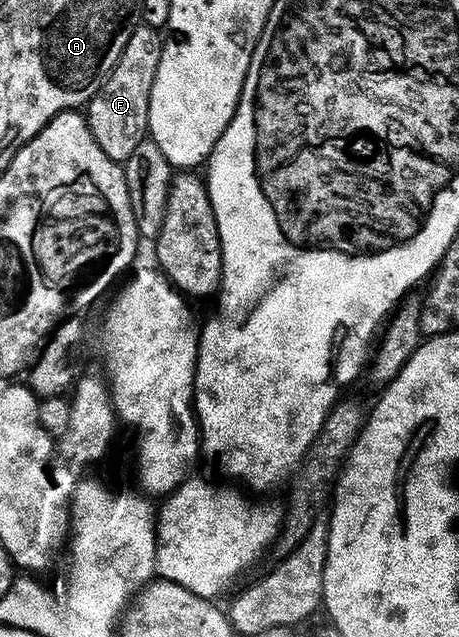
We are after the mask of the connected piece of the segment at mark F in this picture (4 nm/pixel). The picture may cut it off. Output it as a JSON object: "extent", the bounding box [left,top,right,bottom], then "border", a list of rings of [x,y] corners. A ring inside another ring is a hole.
{"extent":[85,22,164,164],"border":[[[142,22],[136,23],[129,34],[129,42],[125,42],[125,50],[121,50],[121,58],[117,58],[113,70],[104,78],[95,97],[85,105],[87,125],[89,130],[93,130],[93,138],[97,138],[97,146],[101,146],[101,150],[105,150],[105,154],[109,154],[109,158],[118,164],[126,164],[129,154],[133,154],[133,150],[137,150],[148,135],[149,98],[153,78],[157,78],[164,39],[160,29],[150,28]]]}

